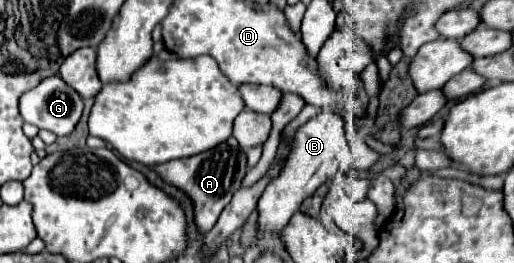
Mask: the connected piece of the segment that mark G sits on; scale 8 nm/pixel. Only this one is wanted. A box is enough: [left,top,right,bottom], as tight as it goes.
[20,76,82,136]

